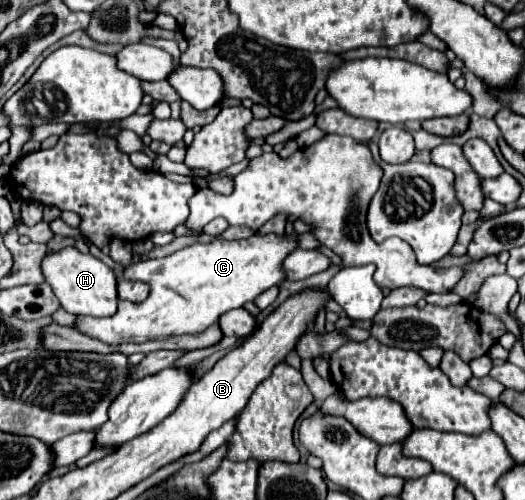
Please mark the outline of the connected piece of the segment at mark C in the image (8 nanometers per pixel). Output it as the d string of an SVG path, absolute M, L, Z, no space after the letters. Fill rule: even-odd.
M253 234L247 240L213 238L211 242L195 242L167 258L137 262L123 270L121 278L150 283L149 298L139 304L121 300L115 316L83 316L75 328L89 336L97 336L97 340L105 344L147 342L167 336L199 334L215 324L227 310L241 308L245 302L253 302L267 288L279 286L285 280L283 260L293 250L297 250L295 234Z

